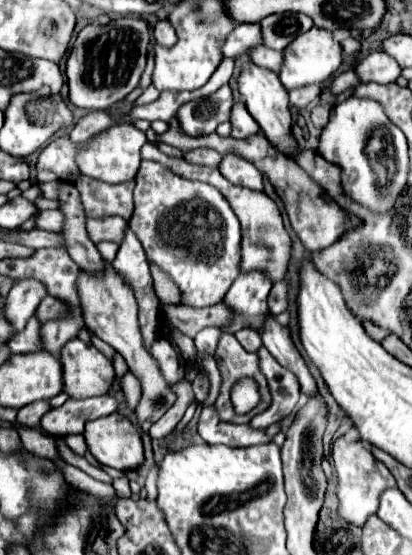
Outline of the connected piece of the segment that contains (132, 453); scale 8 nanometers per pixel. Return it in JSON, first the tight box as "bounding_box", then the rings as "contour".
{"bounding_box":[84,412,144,472],"contour":[[[118,412],[86,422],[84,438],[92,456],[104,466],[126,472],[136,470],[144,462],[140,432]]]}

